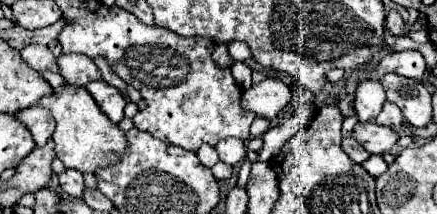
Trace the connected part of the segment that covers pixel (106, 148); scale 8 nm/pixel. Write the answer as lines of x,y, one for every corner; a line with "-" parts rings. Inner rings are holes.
62,85
54,89
52,95
44,97
42,103
56,119
56,131
52,135
56,143
54,151
68,169
78,169
82,173
94,173
96,167
112,165
116,163
116,159
120,159
120,155
124,155
126,151
124,131
120,131
118,125
114,125
100,111
100,107
96,107
96,101
92,99
92,95
88,95
84,87

